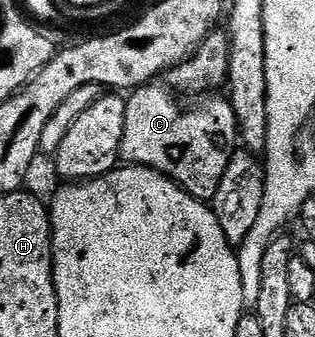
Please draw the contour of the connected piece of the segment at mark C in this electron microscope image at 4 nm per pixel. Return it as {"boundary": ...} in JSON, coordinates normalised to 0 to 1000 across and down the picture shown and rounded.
{"boundary":[[[492,240],[410,273],[394,323],[394,418],[381,430],[390,487],[467,496],[533,522],[549,543],[616,591],[673,596],[711,501],[759,445],[762,409],[749,335],[727,291],[641,288],[625,297],[629,329],[587,329],[562,306],[537,255]]]}

